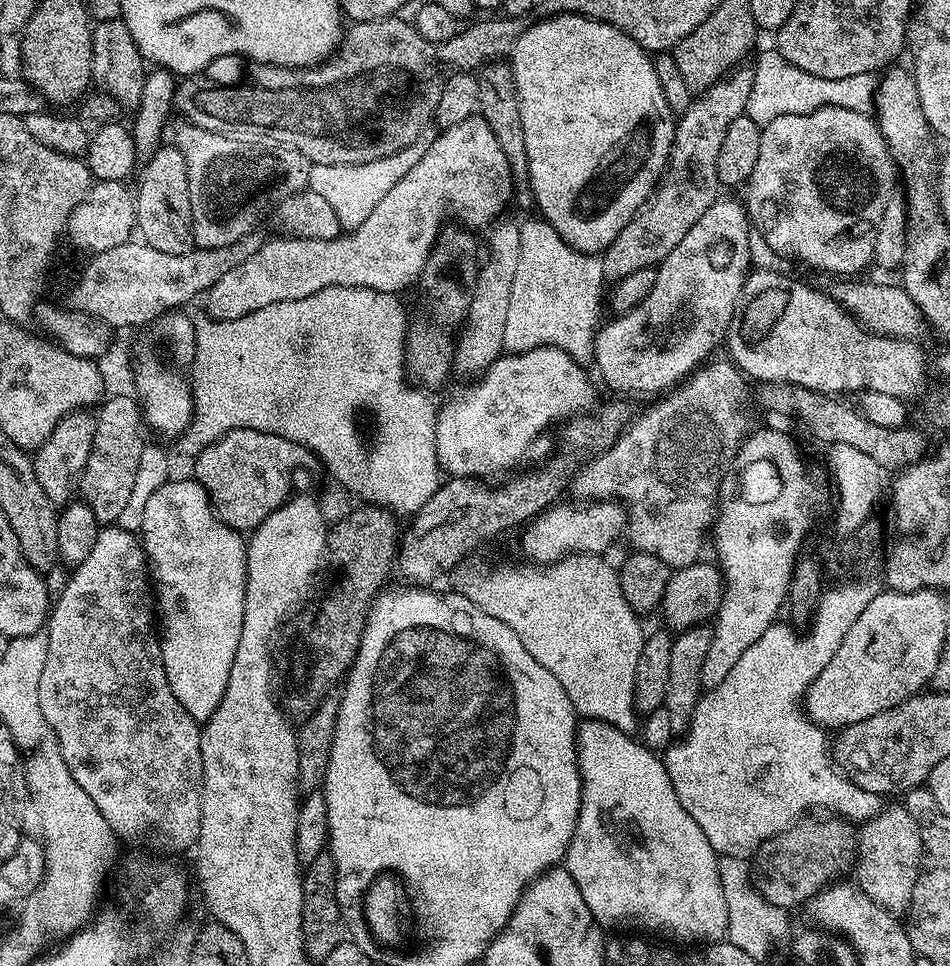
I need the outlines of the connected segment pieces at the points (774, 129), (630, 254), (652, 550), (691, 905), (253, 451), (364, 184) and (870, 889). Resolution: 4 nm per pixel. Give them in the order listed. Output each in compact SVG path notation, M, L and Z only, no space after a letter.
M826 106L814 110L810 114L782 114L782 118L774 118L774 122L763 125L760 129L760 141L758 142L758 162L754 165L754 174L750 174L746 191L748 200L746 207L748 219L755 235L764 239L764 244L772 252L780 256L793 256L812 268L821 268L824 272L836 272L841 277L848 278L853 274L860 274L867 264L873 263L874 238L878 230L878 222L882 222L882 214L886 210L889 200L893 199L892 172L894 173L894 161L888 153L888 144L882 138L880 127L869 113L858 110L846 110L842 106Z
M737 67L724 79L718 81L713 88L699 93L690 107L685 112L679 113L672 152L668 155L668 164L660 176L656 191L652 193L648 203L622 230L622 234L618 234L618 238L614 238L614 242L602 253L602 270L605 281L621 280L626 278L626 274L634 274L634 270L656 268L666 258L666 254L670 254L670 250L674 250L674 246L678 246L678 242L686 238L690 226L694 226L694 222L698 222L698 218L702 218L702 214L706 214L706 210L710 210L710 206L721 195L722 185L718 178L718 150L722 150L722 142L726 138L726 130L730 127L730 122L734 122L734 118L745 115L750 98L750 88L754 86L754 76L755 71L751 67Z
M727 359L715 360L697 368L675 391L665 395L661 404L654 405L641 416L639 413L612 445L593 455L589 459L592 461L570 480L570 488L580 495L577 497L581 501L615 500L623 504L628 514L626 536L632 539L631 547L662 558L673 570L701 559L704 535L707 532L709 535L718 515L720 483L748 432L752 404L754 408L754 396L748 393L749 381L744 373Z
M587 718L579 721L576 730L576 757L580 767L582 802L574 838L568 843L566 867L570 878L574 878L575 884L578 885L578 891L582 894L586 906L590 906L590 914L596 919L597 924L605 929L620 928L616 930L645 928L646 931L653 932L653 934L648 933L653 937L661 936L661 938L656 937L661 941L675 942L677 945L684 944L680 946L707 946L723 941L728 934L728 915L726 914L726 894L722 894L722 878L718 874L720 856L714 850L714 846L706 842L706 834L702 834L698 822L694 822L694 818L686 814L682 802L678 802L678 794L674 794L674 782L670 782L670 774L666 774L663 759L657 753L651 752L635 735L618 730L601 720Z
M239 428L230 430L218 442L206 446L194 458L196 472L194 479L208 491L208 497L212 503L212 509L216 512L216 517L226 526L236 529L237 532L244 534L249 530L255 530L264 519L274 510L278 510L288 501L289 496L293 495L292 475L299 468L311 466L314 456L302 444L295 444L293 440L287 440L281 436L275 436L273 432L259 432L253 428Z
M417 142L406 146L406 150L398 150L398 154L390 154L374 162L361 164L347 164L346 166L326 166L312 164L308 169L308 188L317 192L330 202L330 206L337 212L341 229L351 230L362 226L370 210L378 206L378 202L389 193L390 188L401 180L414 166L418 166L418 158L422 158L425 145Z
M903 803L881 807L875 816L859 825L854 853L855 883L869 898L878 902L882 910L897 918L903 917L912 901L923 855L920 831Z

